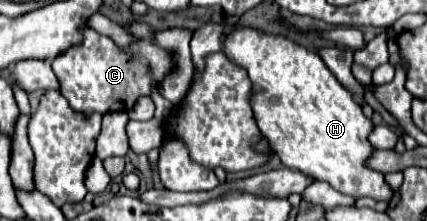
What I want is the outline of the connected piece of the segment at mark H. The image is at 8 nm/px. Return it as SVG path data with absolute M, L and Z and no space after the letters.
M238 29L226 41L222 51L228 59L248 71L252 81L252 109L258 123L258 129L272 143L278 157L288 169L296 169L316 181L326 181L336 191L358 197L372 197L376 201L390 201L392 187L386 183L384 173L366 167L366 161L374 153L374 145L368 141L368 135L374 131L372 119L362 113L362 107L354 101L352 93L344 89L332 71L324 65L322 57L314 51L308 51L286 37L258 33L254 29Z

